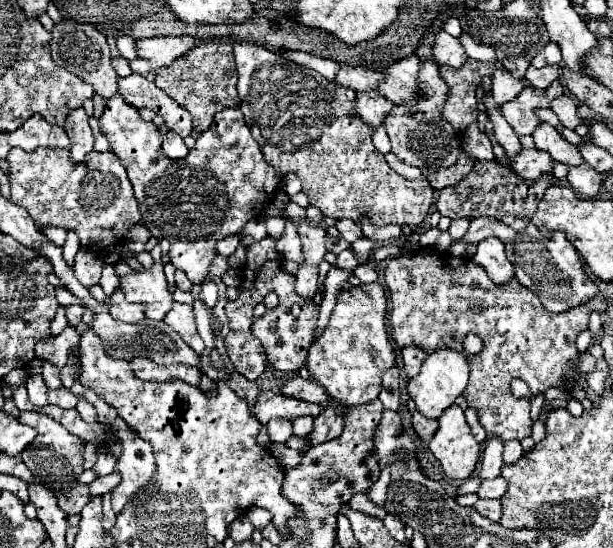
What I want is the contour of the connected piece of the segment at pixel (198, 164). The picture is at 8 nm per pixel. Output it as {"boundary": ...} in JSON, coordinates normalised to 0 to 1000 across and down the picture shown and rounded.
{"boundary":[[[194,173],[175,184],[162,228],[181,261],[181,276],[197,290],[197,297],[207,308],[220,359],[227,367],[227,385],[237,414],[250,432],[276,436],[279,480],[289,491],[302,495],[302,502],[315,520],[331,516],[334,505],[341,502],[341,484],[354,469],[351,447],[374,429],[393,425],[393,418],[409,400],[426,396],[439,367],[439,352],[445,356],[452,341],[458,341],[458,323],[449,316],[442,301],[432,297],[429,279],[419,257],[413,254],[409,235],[403,232],[390,195],[370,195],[357,203],[347,217],[347,228],[325,246],[318,268],[299,290],[272,290],[263,272],[263,246],[256,232],[250,224],[233,221],[223,195],[207,192],[207,184],[201,184],[201,177]]]}

